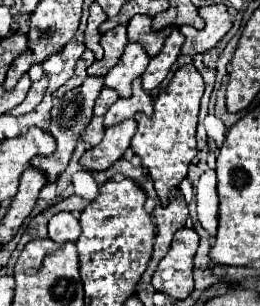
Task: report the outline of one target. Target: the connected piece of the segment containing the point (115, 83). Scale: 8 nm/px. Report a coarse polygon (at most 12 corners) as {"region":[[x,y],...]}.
{"region":[[128,43],[108,71],[106,87],[120,97],[132,95],[150,57],[138,43]]}

